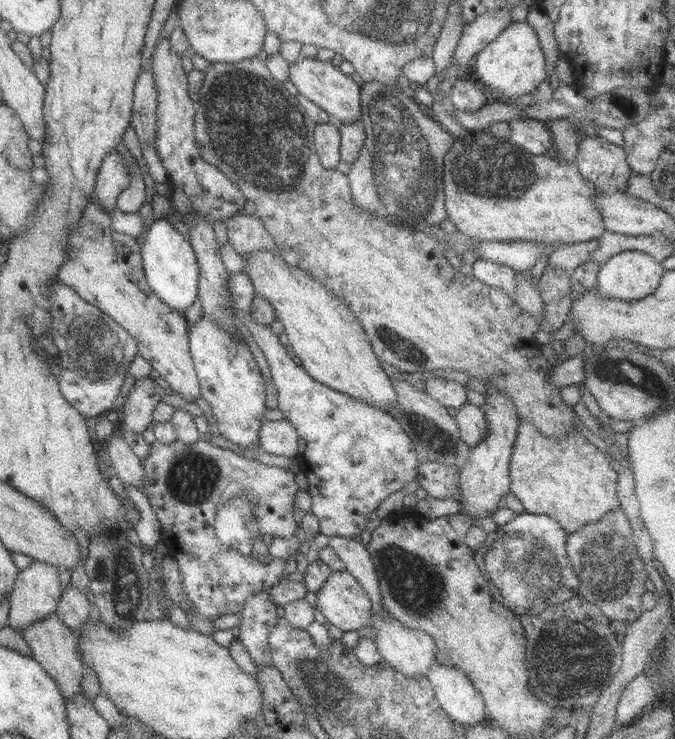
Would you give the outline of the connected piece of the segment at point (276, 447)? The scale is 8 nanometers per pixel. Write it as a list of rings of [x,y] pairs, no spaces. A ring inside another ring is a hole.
[[[266,420],[260,428],[259,446],[276,456],[298,457],[300,438],[290,422]]]

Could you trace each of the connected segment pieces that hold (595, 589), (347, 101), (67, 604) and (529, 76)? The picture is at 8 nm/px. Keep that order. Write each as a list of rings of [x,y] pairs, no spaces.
[[[621,507],[607,512],[600,520],[586,523],[576,532],[569,533],[566,548],[573,569],[579,578],[579,596],[600,607],[609,619],[634,622],[644,611],[642,594],[648,580],[645,564],[638,554],[633,530]]]
[[[318,57],[301,58],[290,64],[289,80],[292,81],[300,96],[305,96],[326,111],[334,123],[353,123],[361,118],[361,86],[352,77],[340,71],[338,65],[318,59]]]
[[[71,584],[66,585],[66,589],[62,591],[56,614],[74,631],[79,631],[82,625],[90,616],[88,612],[91,610],[91,596]]]
[[[514,22],[506,26],[475,56],[471,67],[474,80],[487,84],[494,91],[509,96],[511,100],[535,92],[541,82],[549,79],[544,51],[539,47],[536,31],[528,22]]]

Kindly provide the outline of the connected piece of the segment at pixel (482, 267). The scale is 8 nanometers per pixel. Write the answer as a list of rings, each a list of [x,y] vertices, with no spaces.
[[[478,259],[472,268],[473,276],[478,280],[485,282],[488,286],[506,291],[508,296],[514,296],[518,271],[504,264],[482,259]]]

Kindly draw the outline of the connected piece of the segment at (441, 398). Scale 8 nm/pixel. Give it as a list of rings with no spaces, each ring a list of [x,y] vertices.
[[[420,375],[419,378],[424,381],[426,393],[442,406],[459,409],[469,403],[466,386],[443,378],[432,378],[429,375]]]

